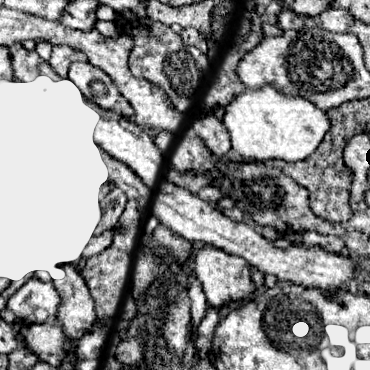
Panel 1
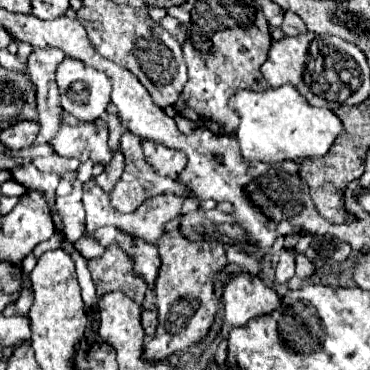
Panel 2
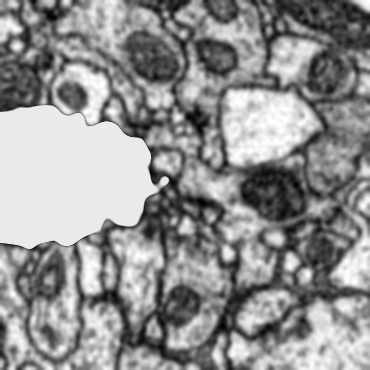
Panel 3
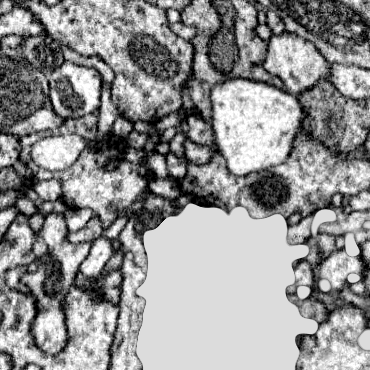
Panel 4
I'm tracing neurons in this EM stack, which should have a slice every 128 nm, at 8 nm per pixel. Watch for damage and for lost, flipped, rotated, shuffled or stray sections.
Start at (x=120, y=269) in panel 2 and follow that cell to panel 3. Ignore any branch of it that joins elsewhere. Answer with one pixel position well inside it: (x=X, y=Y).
(x=111, y=274)

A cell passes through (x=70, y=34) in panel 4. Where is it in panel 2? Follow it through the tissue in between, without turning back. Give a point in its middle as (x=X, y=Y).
(x=129, y=36)

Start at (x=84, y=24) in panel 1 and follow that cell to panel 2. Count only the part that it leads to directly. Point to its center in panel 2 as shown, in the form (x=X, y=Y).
(x=48, y=3)

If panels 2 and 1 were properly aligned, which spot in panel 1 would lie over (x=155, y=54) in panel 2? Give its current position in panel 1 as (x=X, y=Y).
(x=178, y=62)

